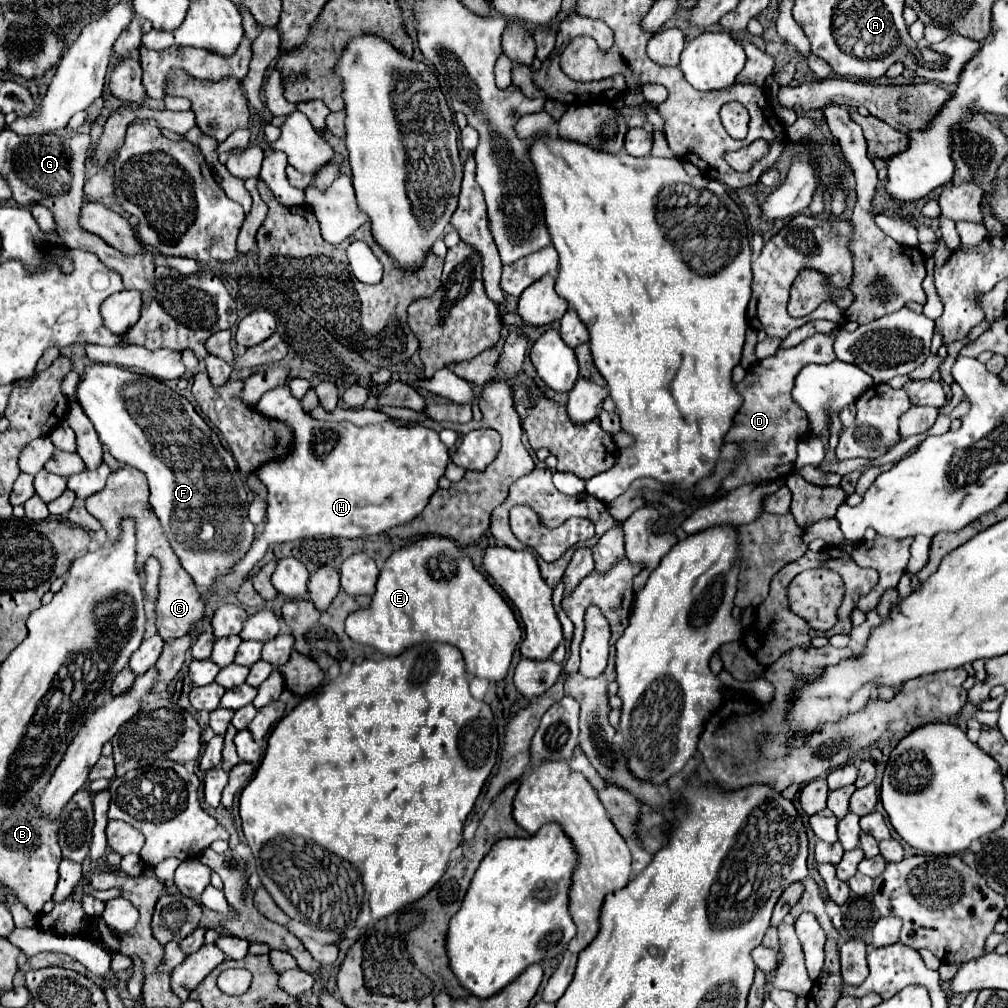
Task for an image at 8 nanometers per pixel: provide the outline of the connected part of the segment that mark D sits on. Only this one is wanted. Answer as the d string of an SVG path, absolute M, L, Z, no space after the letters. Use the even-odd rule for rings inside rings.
M815 334L803 340L795 348L779 350L777 354L765 360L759 360L755 366L747 370L747 376L743 378L743 382L735 386L737 394L743 398L743 404L733 418L733 426L723 438L723 442L741 444L741 448L745 450L745 456L739 462L739 474L733 474L721 480L723 490L733 490L741 484L749 484L757 480L783 478L793 472L793 466L797 460L797 438L803 438L807 432L807 416L805 412L795 408L791 400L793 380L805 364L809 362L827 364L833 360L835 360L833 334ZM743 442L751 442L751 448L749 444L743 444ZM765 444L767 444L767 452L763 452Z

